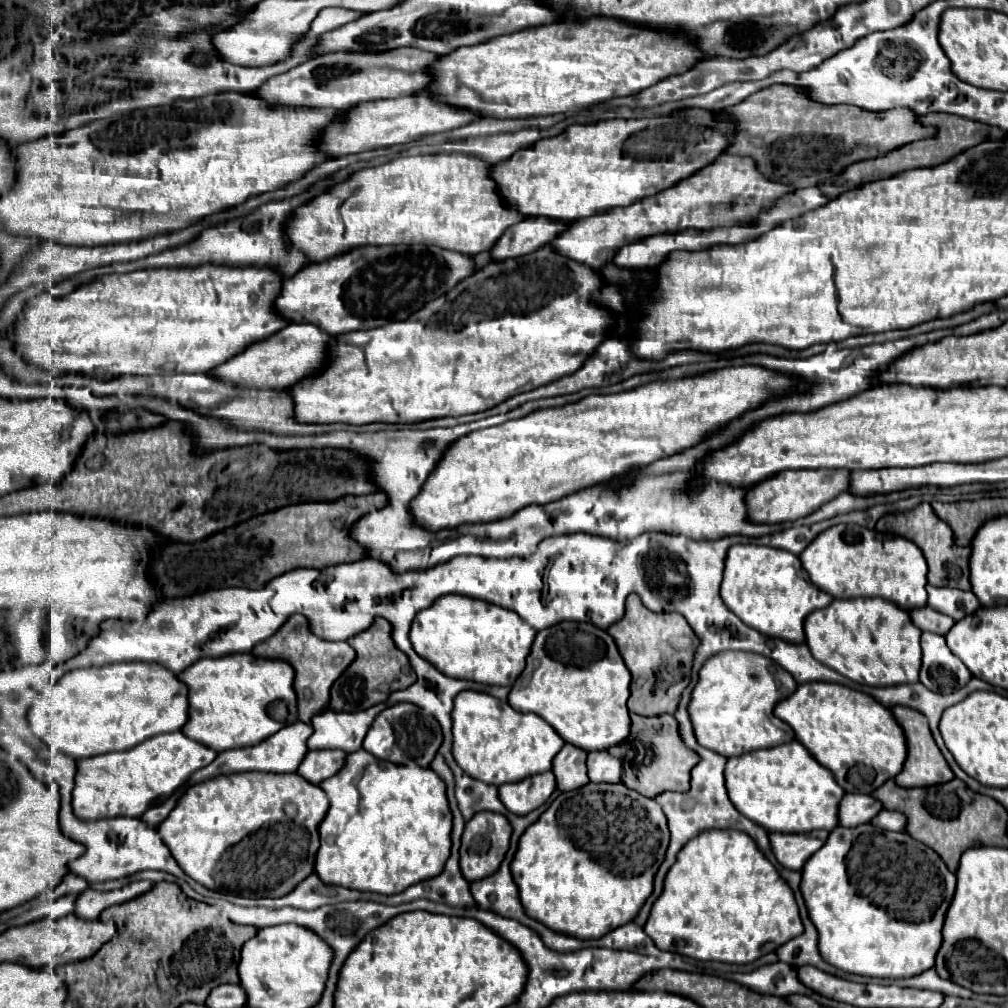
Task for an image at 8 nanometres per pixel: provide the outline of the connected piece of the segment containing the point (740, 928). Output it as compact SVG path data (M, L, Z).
M723 829L703 831L701 835L689 839L687 845L677 853L675 863L665 875L663 893L653 903L643 929L663 951L679 953L699 961L723 961L737 965L751 963L803 933L793 893L779 877L775 867L761 853L757 853L757 845L753 845L749 835Z

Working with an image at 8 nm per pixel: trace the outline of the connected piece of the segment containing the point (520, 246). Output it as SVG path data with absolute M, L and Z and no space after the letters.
M533 217L511 225L491 247L493 261L505 261L523 257L543 245L547 245L567 223L545 221L545 217Z

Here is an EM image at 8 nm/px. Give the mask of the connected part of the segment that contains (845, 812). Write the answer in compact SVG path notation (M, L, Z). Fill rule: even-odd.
M845 793L839 803L837 821L841 827L857 827L861 823L867 823L879 811L881 811L881 803L875 801L871 795Z

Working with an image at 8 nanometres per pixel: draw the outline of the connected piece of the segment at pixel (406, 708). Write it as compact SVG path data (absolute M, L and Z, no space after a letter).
M397 703L393 707L387 707L369 727L365 739L363 739L363 749L375 755L377 759L391 761L397 765L407 765L407 763L417 763L419 767L429 767L433 761L439 745L443 741L441 727L433 717L425 717L421 709L417 709L411 703Z

